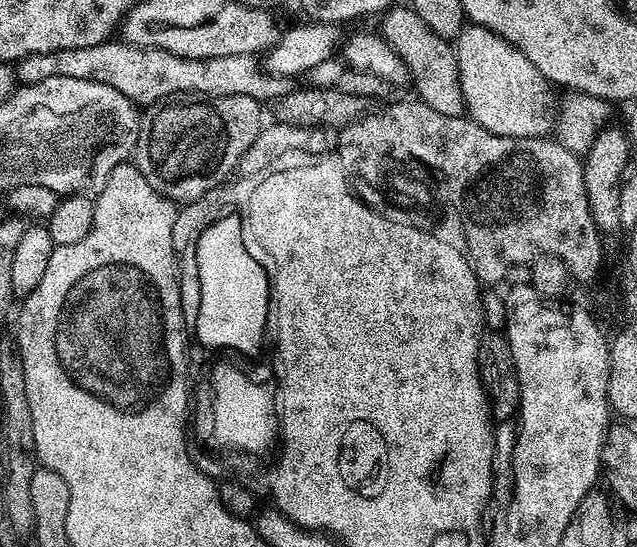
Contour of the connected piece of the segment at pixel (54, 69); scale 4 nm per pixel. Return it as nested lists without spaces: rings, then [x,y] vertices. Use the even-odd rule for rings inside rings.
[[[107,42],[96,46],[80,46],[76,50],[56,50],[48,54],[32,54],[17,61],[16,71],[19,81],[23,85],[44,82],[44,78],[84,78],[92,82],[100,82],[104,86],[112,86],[112,90],[118,90],[124,94],[135,106],[149,106],[157,100],[163,100],[173,92],[195,92],[201,96],[231,96],[232,94],[244,94],[248,98],[259,102],[277,101],[280,96],[287,96],[292,91],[289,79],[282,76],[271,76],[263,71],[259,61],[254,56],[241,56],[232,54],[228,58],[208,58],[207,60],[192,60],[180,58],[166,50],[159,48],[138,48],[134,44],[125,42]]]

